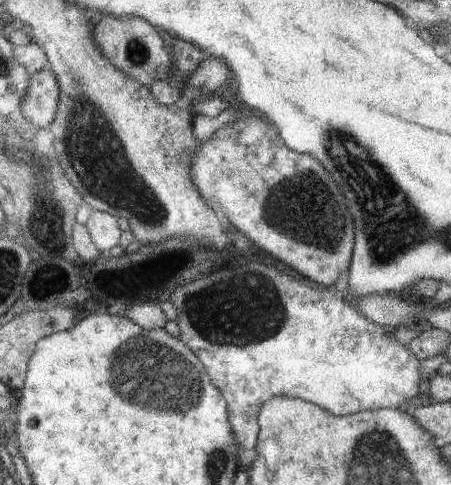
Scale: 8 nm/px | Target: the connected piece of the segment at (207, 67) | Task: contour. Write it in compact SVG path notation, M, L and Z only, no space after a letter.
M208 56L200 61L200 65L190 75L190 79L185 85L186 87L199 88L201 92L204 92L200 99L205 99L219 90L229 76L230 69L228 69L228 65L224 65L224 61L220 61L220 57Z

